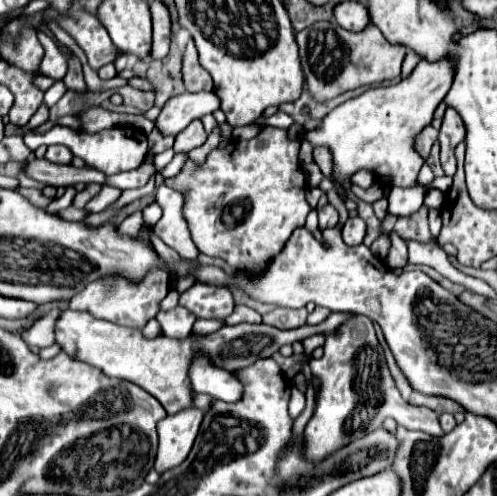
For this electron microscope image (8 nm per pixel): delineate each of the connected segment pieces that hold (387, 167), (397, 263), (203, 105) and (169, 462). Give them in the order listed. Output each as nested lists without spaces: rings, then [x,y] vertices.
[[[447,56],[441,58],[437,62],[427,62],[421,60],[415,70],[403,78],[399,84],[393,86],[379,86],[379,88],[369,88],[365,90],[361,96],[347,100],[345,104],[337,106],[333,112],[329,112],[323,118],[323,124],[319,130],[307,132],[305,138],[313,144],[313,146],[327,146],[333,152],[333,162],[335,162],[335,176],[339,180],[353,176],[357,170],[367,168],[375,174],[375,178],[379,180],[381,176],[393,176],[393,186],[415,186],[417,184],[417,174],[423,166],[423,158],[415,152],[413,148],[413,140],[415,136],[421,132],[421,128],[425,128],[427,124],[431,124],[433,112],[439,106],[439,102],[447,96],[451,82],[455,76],[455,58]]]
[[[391,232],[391,250],[387,254],[387,262],[391,268],[405,268],[407,266],[407,246],[395,232]]]
[[[185,92],[179,94],[163,106],[159,118],[157,118],[157,128],[163,134],[179,134],[183,128],[187,128],[193,120],[213,114],[221,106],[221,100],[217,98],[215,92]]]
[[[187,408],[177,412],[175,416],[163,418],[157,424],[159,450],[155,458],[155,470],[159,474],[179,466],[187,458],[197,438],[201,420],[203,420],[203,412],[199,408]]]

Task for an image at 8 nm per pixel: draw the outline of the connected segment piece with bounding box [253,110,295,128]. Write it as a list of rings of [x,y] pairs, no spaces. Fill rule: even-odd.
[[[277,112],[277,114],[273,114],[273,116],[261,116],[259,120],[255,120],[253,124],[257,124],[257,126],[261,126],[261,128],[265,128],[265,126],[279,126],[279,128],[289,128],[291,124],[295,124],[295,120],[289,116],[289,114],[285,114],[285,112]]]

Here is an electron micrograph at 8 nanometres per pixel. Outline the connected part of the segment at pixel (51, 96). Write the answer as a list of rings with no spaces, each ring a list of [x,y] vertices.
[[[62,80],[57,81],[53,86],[45,91],[43,101],[48,107],[51,107],[61,99],[66,91],[67,88],[64,82]]]

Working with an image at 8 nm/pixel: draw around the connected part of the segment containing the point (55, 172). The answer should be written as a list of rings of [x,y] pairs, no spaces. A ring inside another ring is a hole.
[[[31,160],[31,162],[27,162],[27,174],[31,178],[43,182],[43,184],[49,184],[49,186],[75,186],[79,182],[105,186],[105,180],[107,180],[107,176],[101,170],[95,170],[95,168],[73,168],[73,166],[53,164],[53,162],[47,162],[47,160]]]

